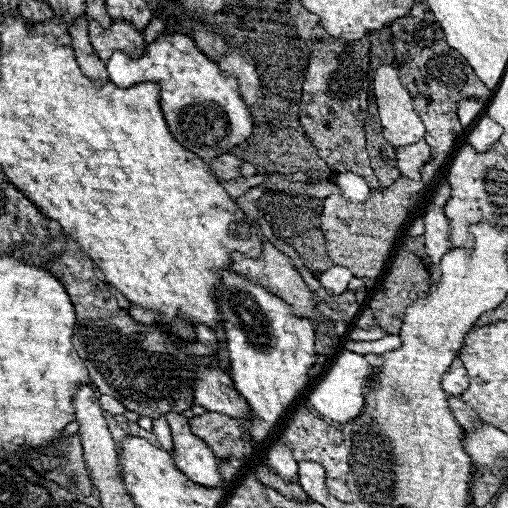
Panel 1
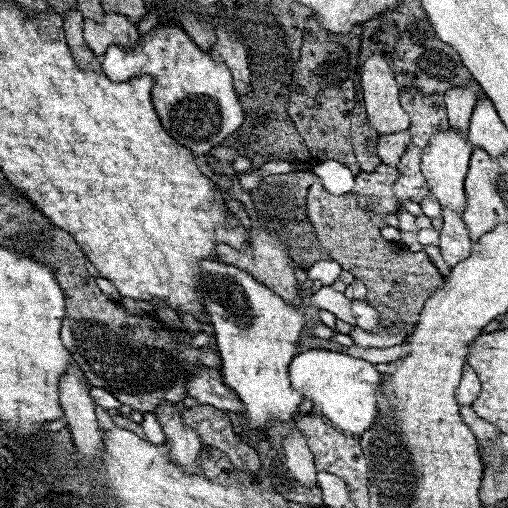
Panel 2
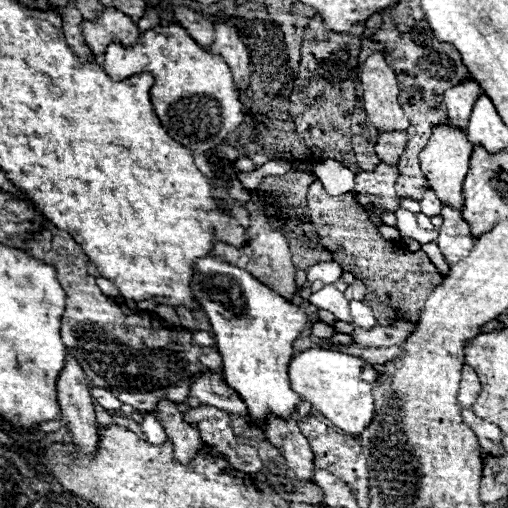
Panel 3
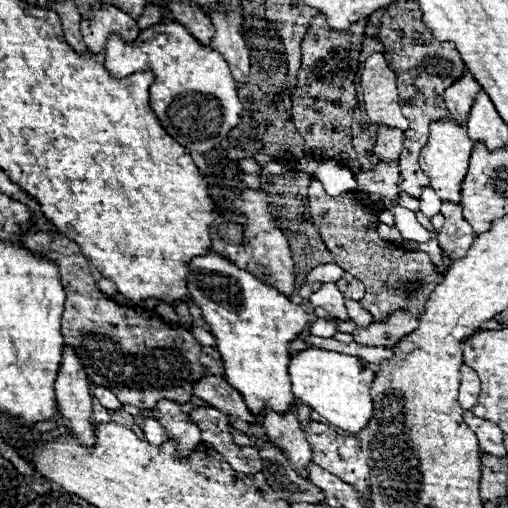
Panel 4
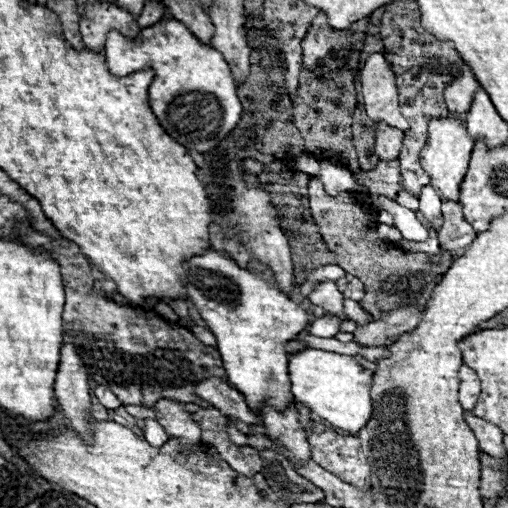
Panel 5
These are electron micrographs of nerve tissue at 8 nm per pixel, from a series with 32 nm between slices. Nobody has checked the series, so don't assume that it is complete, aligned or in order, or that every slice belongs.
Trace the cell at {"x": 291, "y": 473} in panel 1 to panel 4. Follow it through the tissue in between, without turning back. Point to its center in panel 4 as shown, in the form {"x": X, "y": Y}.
{"x": 283, "y": 430}

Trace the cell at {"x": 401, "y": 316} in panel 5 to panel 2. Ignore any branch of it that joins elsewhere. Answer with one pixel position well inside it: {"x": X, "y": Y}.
{"x": 386, "y": 339}

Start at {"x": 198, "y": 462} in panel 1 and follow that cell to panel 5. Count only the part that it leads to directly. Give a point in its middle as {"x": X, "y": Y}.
{"x": 179, "y": 424}

